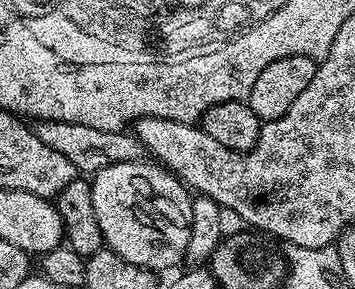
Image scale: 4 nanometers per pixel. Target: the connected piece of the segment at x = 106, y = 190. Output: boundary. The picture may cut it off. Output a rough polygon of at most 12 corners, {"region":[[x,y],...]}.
{"region":[[153,160],[92,175],[105,246],[154,272],[185,258],[193,198]]}

